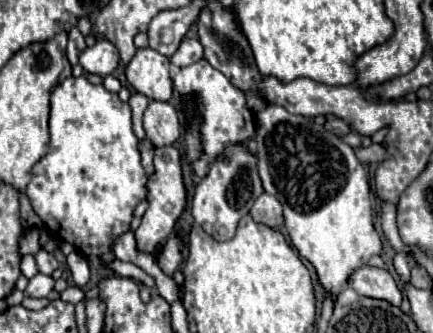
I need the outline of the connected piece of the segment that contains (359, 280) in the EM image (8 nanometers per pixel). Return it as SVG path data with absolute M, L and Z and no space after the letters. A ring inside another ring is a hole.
M358 266L354 274L348 278L348 286L354 288L360 296L370 296L370 298L380 298L388 300L394 306L400 306L402 302L402 292L392 278L392 274L384 268L374 268L374 266Z

